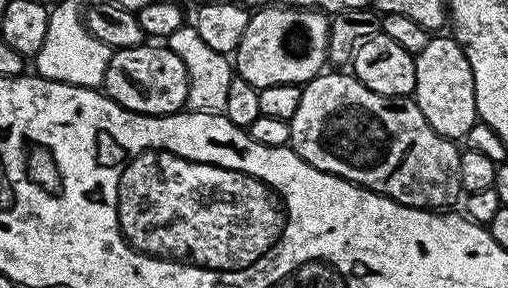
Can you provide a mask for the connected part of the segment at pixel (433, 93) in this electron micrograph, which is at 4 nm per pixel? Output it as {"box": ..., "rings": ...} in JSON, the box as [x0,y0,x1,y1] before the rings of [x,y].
{"box":[413,35,479,142],"rings":[[[434,35],[427,42],[427,46],[423,46],[423,50],[416,53],[413,96],[423,118],[427,118],[429,125],[448,140],[457,142],[460,141],[460,136],[461,139],[468,137],[471,129],[479,122],[471,62],[467,62],[467,54],[452,35]]]}

